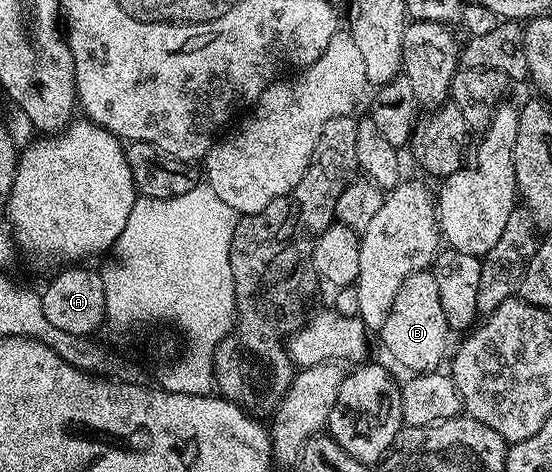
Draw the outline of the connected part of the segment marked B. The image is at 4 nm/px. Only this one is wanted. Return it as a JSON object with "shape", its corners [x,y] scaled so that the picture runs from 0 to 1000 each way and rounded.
{"shape":[[[784,576],[748,578],[739,583],[739,591],[732,591],[725,617],[717,617],[710,659],[703,659],[703,676],[696,676],[688,712],[708,761],[717,771],[745,782],[745,792],[788,788],[799,775],[793,771],[810,763],[808,729],[819,714],[819,701],[804,676],[804,650],[797,650],[797,617],[790,608]]]}

